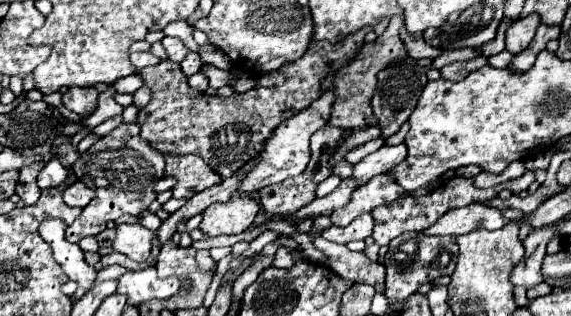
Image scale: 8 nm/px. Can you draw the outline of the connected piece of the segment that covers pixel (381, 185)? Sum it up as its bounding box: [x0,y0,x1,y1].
[331,171,409,227]

